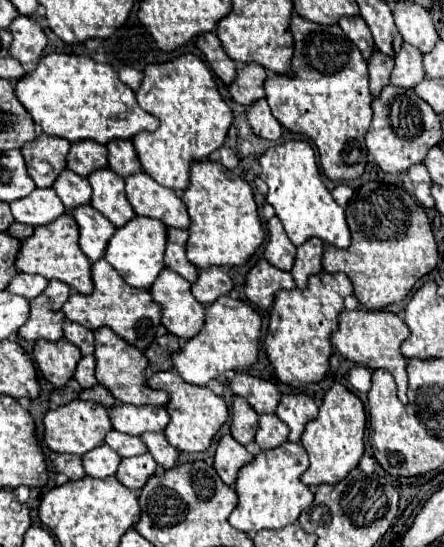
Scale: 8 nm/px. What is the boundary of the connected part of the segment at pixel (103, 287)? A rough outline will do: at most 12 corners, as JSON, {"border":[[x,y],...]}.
{"border":[[103,258],[91,294],[71,294],[67,320],[151,344],[161,308]]}

